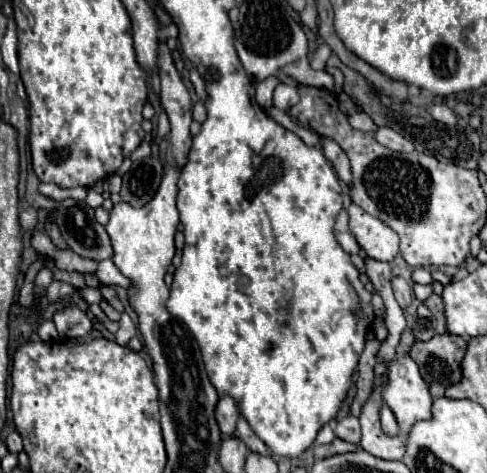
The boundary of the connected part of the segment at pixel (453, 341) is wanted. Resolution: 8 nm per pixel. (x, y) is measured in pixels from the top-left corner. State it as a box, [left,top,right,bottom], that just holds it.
[409,333,465,397]

